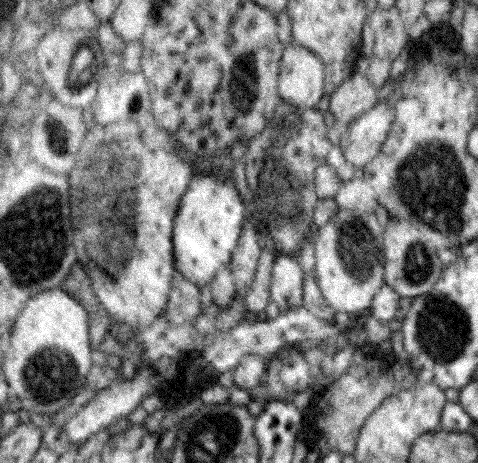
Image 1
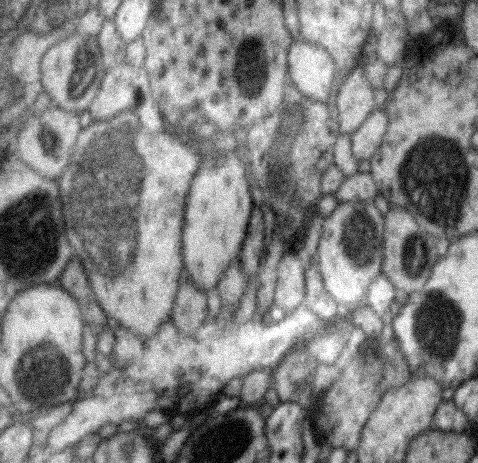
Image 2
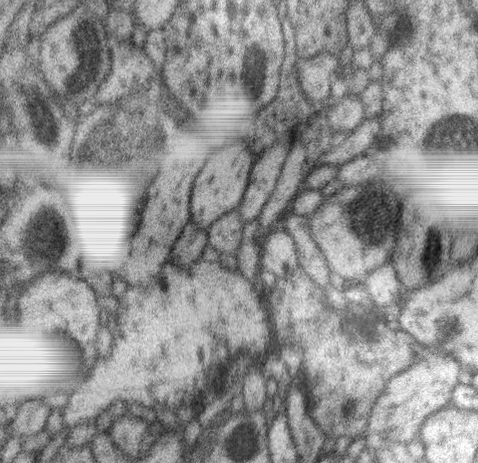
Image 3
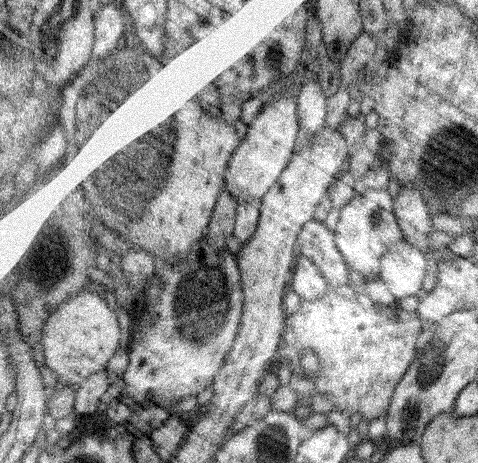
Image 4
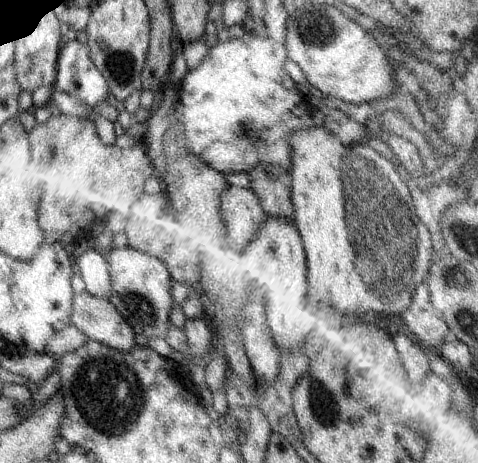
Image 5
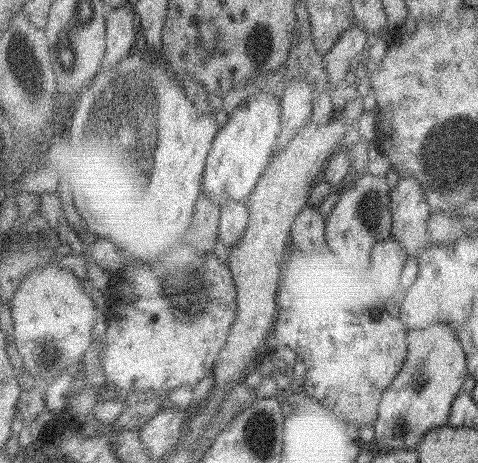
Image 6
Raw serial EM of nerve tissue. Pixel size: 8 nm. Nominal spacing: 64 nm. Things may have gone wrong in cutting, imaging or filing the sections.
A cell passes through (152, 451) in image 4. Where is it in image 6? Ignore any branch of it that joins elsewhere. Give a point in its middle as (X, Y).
(135, 456)

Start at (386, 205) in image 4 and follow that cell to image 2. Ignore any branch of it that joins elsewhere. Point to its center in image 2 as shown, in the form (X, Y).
(352, 240)

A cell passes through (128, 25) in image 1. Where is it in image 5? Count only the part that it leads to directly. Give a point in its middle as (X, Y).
(432, 395)

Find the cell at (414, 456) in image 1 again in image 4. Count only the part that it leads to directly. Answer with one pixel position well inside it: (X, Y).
(456, 447)

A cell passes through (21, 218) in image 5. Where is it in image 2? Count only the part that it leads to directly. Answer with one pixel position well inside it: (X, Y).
(403, 415)

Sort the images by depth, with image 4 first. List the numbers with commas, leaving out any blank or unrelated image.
4, 6, 5, 3, 2, 1

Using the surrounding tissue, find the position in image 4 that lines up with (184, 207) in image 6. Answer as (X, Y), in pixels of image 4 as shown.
(201, 215)

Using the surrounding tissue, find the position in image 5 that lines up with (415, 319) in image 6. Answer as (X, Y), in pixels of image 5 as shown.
(51, 258)

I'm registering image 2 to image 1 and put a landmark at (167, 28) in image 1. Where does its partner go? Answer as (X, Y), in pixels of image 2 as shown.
(165, 28)

